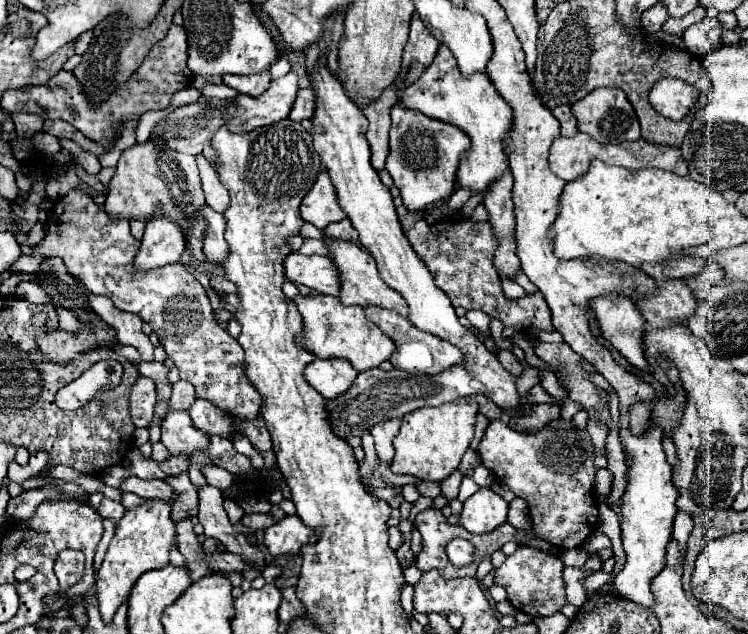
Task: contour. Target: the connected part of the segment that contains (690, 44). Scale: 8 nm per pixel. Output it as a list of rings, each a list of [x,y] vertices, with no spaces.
[[[704,17],[692,27],[688,27],[682,37],[688,51],[700,57],[710,53],[710,43],[720,43],[722,47],[722,27],[718,19],[710,19],[710,17]]]

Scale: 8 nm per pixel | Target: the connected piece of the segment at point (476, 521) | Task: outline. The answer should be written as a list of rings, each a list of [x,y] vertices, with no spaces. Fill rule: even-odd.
[[[480,489],[466,499],[460,513],[460,525],[468,533],[490,533],[502,523],[506,523],[508,503],[492,489]]]

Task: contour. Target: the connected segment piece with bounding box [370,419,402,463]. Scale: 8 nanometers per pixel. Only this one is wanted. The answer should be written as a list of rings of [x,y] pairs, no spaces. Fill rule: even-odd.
[[[386,419],[382,423],[376,423],[370,431],[374,435],[376,441],[376,453],[382,461],[390,463],[394,457],[394,447],[392,447],[392,439],[398,435],[400,431],[400,423],[402,419]]]

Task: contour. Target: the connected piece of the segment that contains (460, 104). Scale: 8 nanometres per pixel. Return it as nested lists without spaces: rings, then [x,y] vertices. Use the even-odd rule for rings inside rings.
[[[440,45],[432,65],[404,91],[402,103],[408,109],[422,111],[428,117],[452,123],[468,133],[472,139],[472,151],[466,159],[460,159],[458,181],[462,187],[472,189],[472,193],[486,193],[488,185],[494,183],[508,169],[508,153],[504,147],[504,135],[512,127],[512,109],[496,91],[492,79],[482,73],[462,77],[450,49]]]

